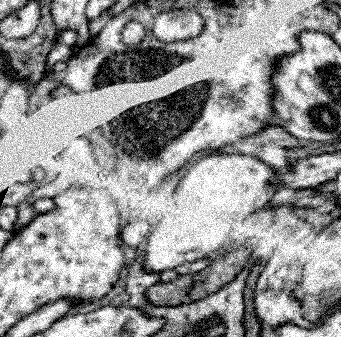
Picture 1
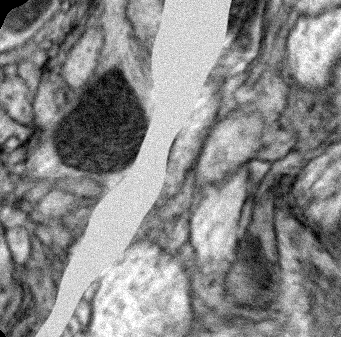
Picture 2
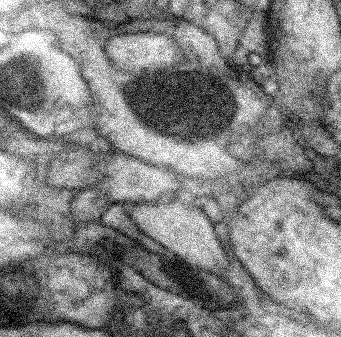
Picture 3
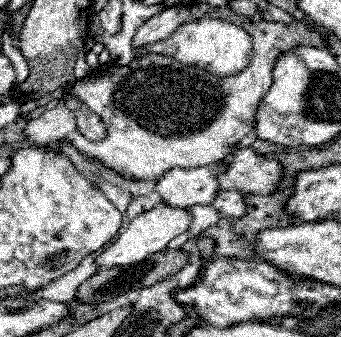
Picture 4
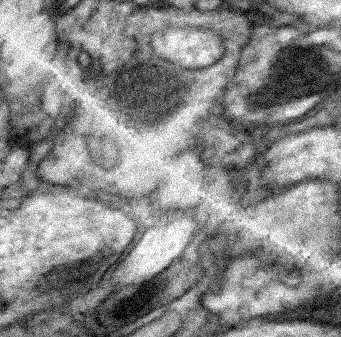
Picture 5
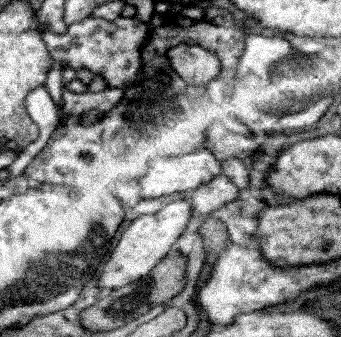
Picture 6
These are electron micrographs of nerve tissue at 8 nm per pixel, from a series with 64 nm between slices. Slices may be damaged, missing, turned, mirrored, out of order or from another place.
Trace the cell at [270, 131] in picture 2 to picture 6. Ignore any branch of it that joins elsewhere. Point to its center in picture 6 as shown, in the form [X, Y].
[236, 172]

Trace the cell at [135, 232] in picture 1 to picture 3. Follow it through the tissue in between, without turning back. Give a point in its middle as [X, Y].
[210, 208]

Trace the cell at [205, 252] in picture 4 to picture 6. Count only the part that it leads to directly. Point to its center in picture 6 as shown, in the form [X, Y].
[216, 236]

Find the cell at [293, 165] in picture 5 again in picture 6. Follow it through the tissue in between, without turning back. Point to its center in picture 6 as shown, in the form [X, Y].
[328, 164]

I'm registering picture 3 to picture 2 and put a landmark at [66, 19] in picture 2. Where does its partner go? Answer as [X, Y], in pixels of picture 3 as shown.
[127, 6]

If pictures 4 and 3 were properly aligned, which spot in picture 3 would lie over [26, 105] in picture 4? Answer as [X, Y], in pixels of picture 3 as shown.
[322, 138]

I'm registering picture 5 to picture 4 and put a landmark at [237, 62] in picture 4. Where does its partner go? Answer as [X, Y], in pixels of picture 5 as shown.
[209, 57]

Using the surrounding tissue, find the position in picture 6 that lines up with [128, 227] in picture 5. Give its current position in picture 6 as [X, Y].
[115, 213]

